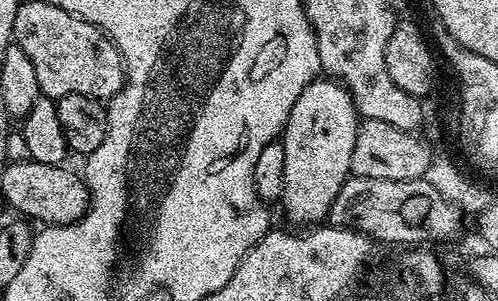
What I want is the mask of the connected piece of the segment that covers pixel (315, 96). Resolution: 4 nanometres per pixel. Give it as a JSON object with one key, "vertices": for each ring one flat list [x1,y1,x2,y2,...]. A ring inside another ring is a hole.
{"vertices":[[336,80,312,81,299,95,299,99,295,99,295,107,291,107,281,141,283,147,283,195,279,205,280,208,285,208,285,217,293,224,290,226,316,227,328,218,331,203,335,203,335,195,339,195,339,187,343,187,343,183,351,175,352,152,355,151,358,124,359,114,353,105,353,100,344,85]]}

